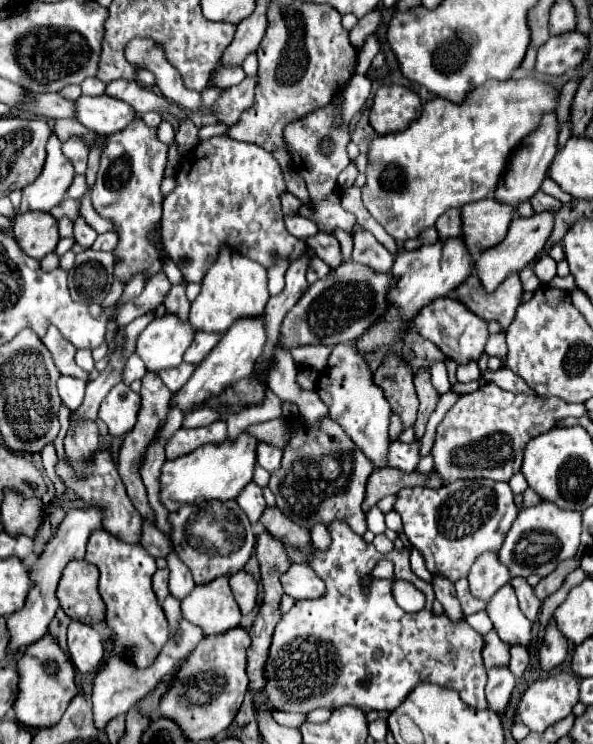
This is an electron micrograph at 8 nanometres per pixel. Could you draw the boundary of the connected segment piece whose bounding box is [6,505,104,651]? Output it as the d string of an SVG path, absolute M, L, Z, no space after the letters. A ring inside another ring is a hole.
M80 505L80 507L74 507L66 513L64 521L60 523L54 539L46 545L44 553L32 561L32 567L30 567L30 573L32 573L32 579L36 581L32 593L28 595L28 601L24 605L24 609L12 613L12 617L6 619L6 625L8 625L8 633L10 633L10 645L8 649L10 651L24 651L28 645L36 643L38 639L42 639L46 633L48 633L48 625L56 613L56 609L60 607L58 599L54 597L56 593L56 585L58 585L58 579L60 579L60 573L64 569L64 565L72 559L84 559L84 551L86 551L86 541L88 537L102 529L102 509L94 507L94 505Z

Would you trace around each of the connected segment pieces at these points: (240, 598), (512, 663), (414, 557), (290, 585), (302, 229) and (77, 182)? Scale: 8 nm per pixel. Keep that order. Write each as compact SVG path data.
M238 571L230 577L232 583L232 591L236 597L236 603L240 605L242 615L248 615L254 607L256 607L256 599L258 599L258 583L254 581L252 575L248 575L246 571Z
M516 645L510 649L509 669L519 679L530 662L530 655L526 647Z
M412 549L410 553L410 563L412 563L412 571L426 583L432 583L432 573L428 573L426 565L424 565L424 559L416 553L416 549Z
M294 563L280 581L284 585L284 591L294 599L314 599L326 593L324 581L306 563Z
M285 215L284 224L291 235L302 240L319 232L313 221L301 217L300 215Z
M76 175L72 184L67 190L67 197L72 199L81 198L88 190L86 178L84 175Z

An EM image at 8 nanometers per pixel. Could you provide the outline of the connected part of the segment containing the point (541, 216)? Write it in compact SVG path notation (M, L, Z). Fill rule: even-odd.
M552 211L536 213L530 219L524 219L518 213L512 217L510 229L508 229L508 235L504 237L504 241L500 241L498 245L486 249L484 253L480 253L480 257L474 261L472 275L476 275L480 279L480 285L486 293L492 293L510 273L522 271L542 251L544 241L548 239L548 233L552 231L552 219L554 219Z

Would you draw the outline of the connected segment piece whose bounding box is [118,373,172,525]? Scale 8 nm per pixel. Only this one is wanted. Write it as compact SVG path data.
M146 373L144 379L142 379L142 391L140 391L140 397L142 397L142 407L138 411L138 421L134 425L134 429L126 435L124 439L124 445L120 449L120 455L118 455L118 473L122 477L122 483L126 487L126 493L132 501L132 505L136 507L136 511L142 515L144 521L150 521L156 525L156 515L148 503L148 495L146 495L146 487L142 483L142 477L140 477L140 467L144 463L144 457L146 457L146 451L150 445L154 445L160 437L160 431L166 423L166 415L168 415L168 401L172 397L172 393L162 385L160 377L152 377L152 373Z

